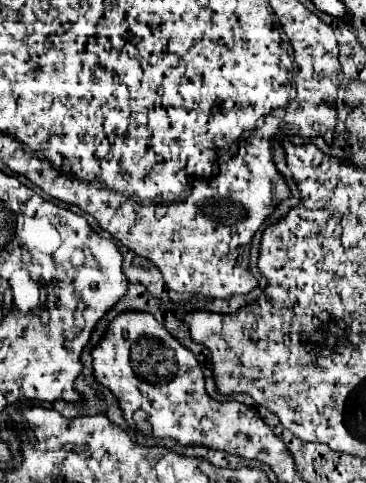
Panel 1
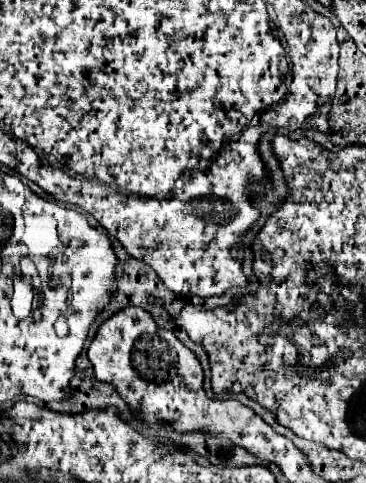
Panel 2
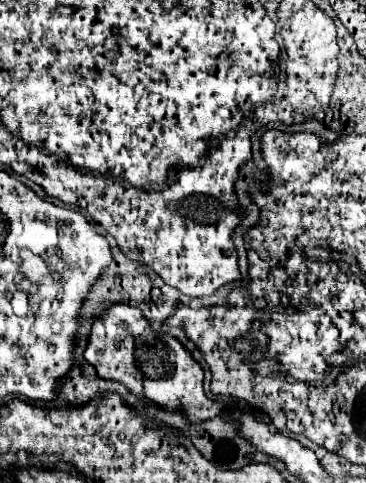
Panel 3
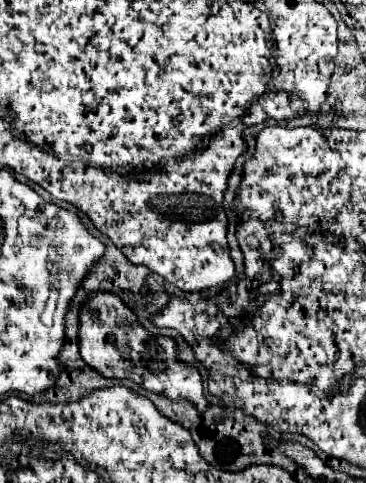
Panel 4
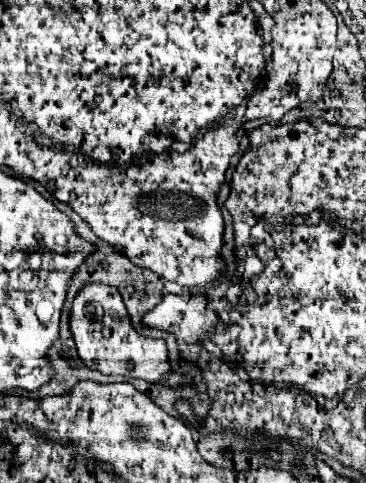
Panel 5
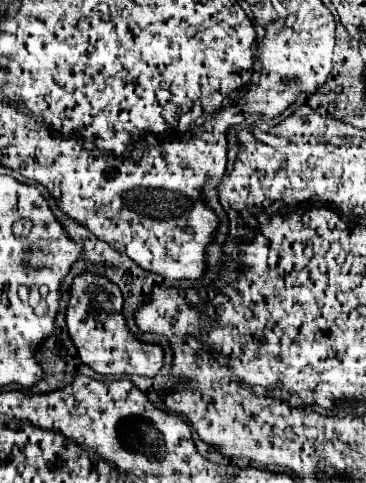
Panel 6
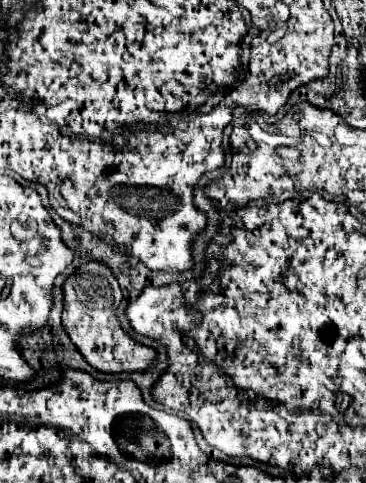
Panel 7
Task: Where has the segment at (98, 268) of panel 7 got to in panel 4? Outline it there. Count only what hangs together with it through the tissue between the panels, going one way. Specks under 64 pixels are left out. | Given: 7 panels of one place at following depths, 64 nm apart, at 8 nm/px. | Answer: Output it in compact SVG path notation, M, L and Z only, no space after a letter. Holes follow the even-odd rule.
M96 294L80 310L80 356L82 360L106 378L132 380L166 396L168 400L190 400L198 414L208 410L208 400L202 394L202 376L196 366L178 358L178 346L170 336L152 336L140 322L136 312L114 294Z

